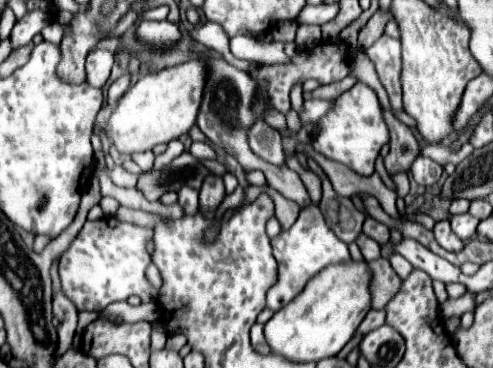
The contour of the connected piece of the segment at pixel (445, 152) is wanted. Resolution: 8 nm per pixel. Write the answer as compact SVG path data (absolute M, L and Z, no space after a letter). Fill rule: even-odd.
M464 144L458 152L450 152L446 146L424 146L422 148L422 152L420 154L424 154L424 156L430 156L432 160L436 160L438 164L448 164L448 162L452 162L452 164L460 164L468 154L472 154L474 152L474 146L472 144Z

